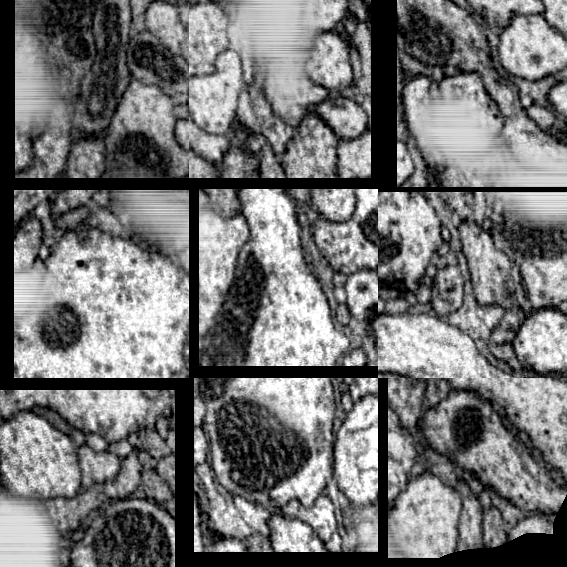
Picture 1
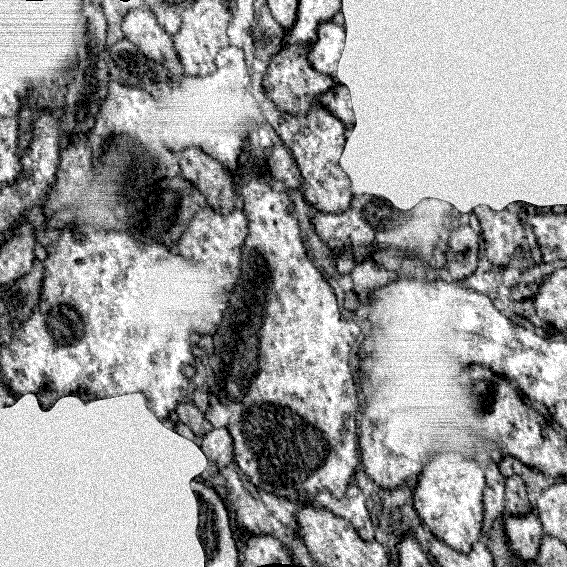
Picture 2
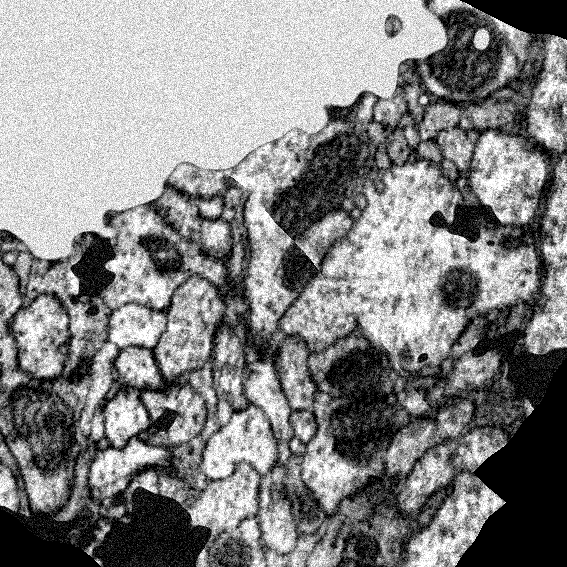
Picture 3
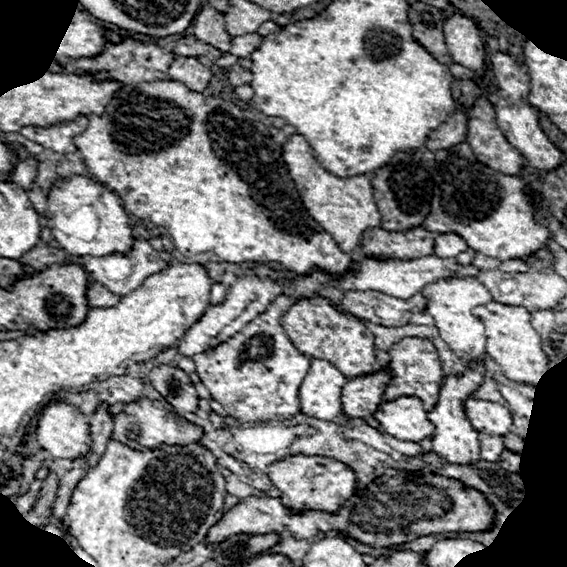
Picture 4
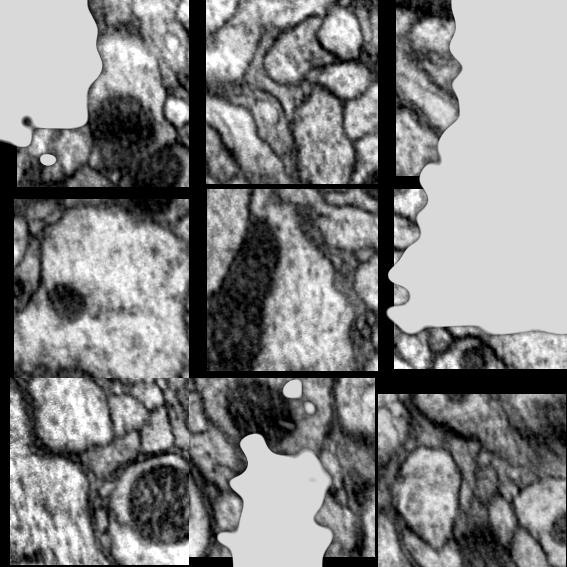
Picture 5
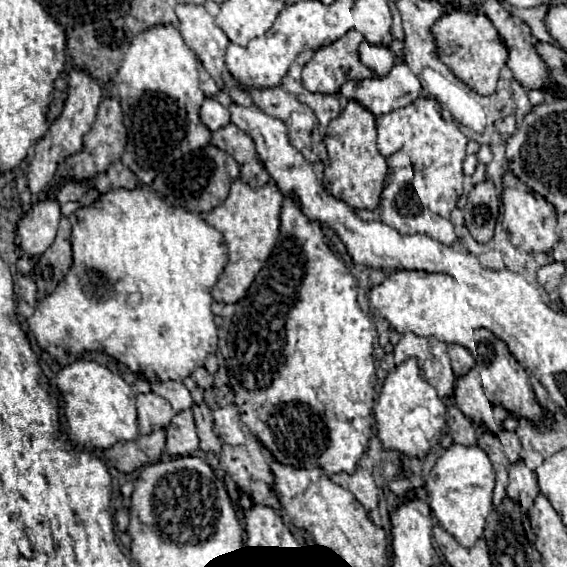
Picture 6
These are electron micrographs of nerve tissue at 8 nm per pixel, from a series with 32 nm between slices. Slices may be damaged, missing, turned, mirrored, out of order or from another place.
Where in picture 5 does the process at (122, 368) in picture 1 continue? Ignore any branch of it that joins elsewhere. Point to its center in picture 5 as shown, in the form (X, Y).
(113, 292)

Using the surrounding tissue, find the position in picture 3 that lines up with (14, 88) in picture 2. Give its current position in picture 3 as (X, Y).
(418, 547)

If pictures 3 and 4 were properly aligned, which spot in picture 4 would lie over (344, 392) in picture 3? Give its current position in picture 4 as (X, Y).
(425, 199)

